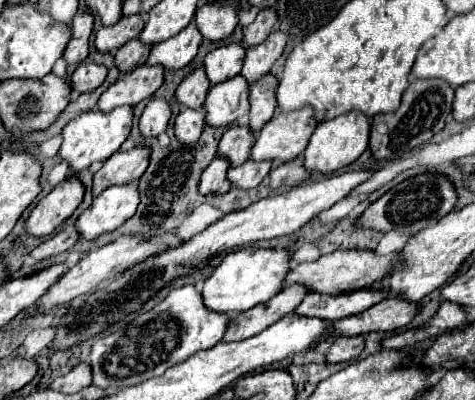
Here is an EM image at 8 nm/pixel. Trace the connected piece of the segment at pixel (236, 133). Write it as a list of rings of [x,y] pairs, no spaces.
[[[247,125],[231,127],[223,133],[217,155],[225,157],[233,167],[237,167],[237,165],[241,165],[249,159],[253,141],[255,141],[255,137],[253,137],[253,133],[249,131]]]

